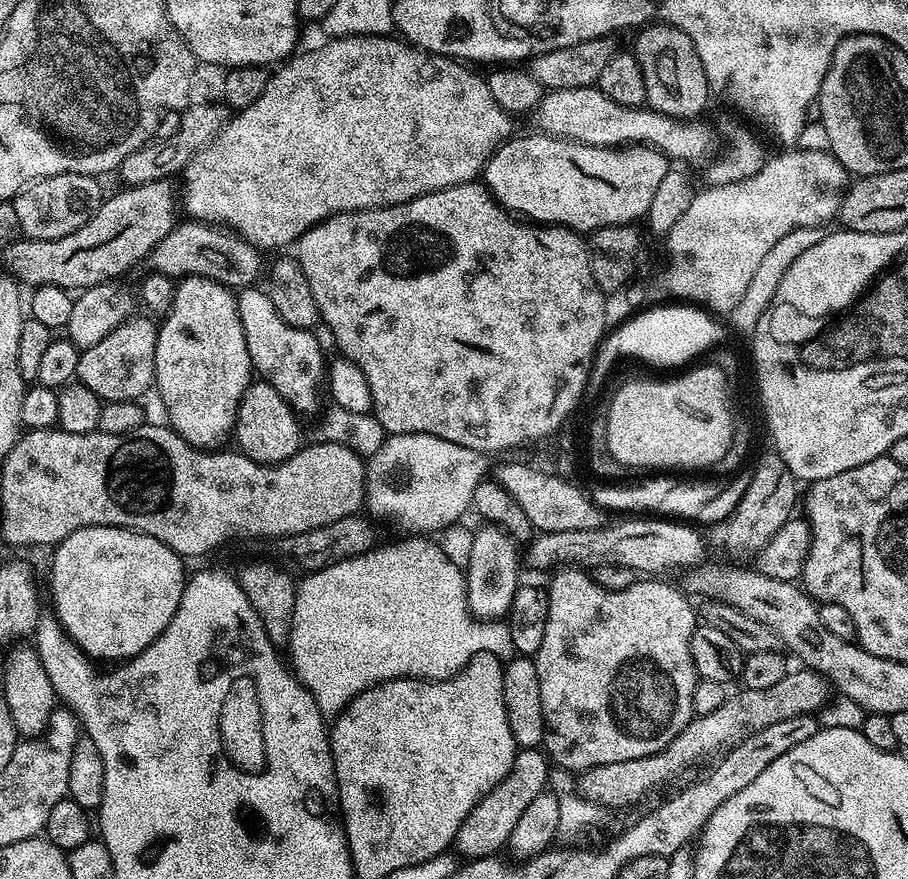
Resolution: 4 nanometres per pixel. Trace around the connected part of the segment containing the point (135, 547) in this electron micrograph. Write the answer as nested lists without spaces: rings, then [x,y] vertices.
[[[90,526],[55,545],[52,604],[68,636],[96,662],[127,662],[166,630],[186,583],[185,561],[158,538],[132,528]]]

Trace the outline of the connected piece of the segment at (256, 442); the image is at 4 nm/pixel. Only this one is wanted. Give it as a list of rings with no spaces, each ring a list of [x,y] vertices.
[[[253,382],[244,392],[244,401],[240,403],[236,415],[235,447],[259,464],[280,464],[302,446],[300,424],[296,417],[297,413],[288,405],[288,401],[282,398],[282,394],[274,390],[274,386]]]

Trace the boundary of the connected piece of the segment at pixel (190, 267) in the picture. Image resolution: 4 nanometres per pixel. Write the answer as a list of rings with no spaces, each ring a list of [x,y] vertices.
[[[180,222],[173,226],[170,234],[166,234],[166,238],[162,238],[162,242],[158,242],[149,253],[147,263],[152,264],[153,273],[173,278],[201,276],[207,280],[216,280],[232,290],[243,290],[257,283],[261,253],[253,244],[246,243],[231,231],[218,226],[187,223]]]

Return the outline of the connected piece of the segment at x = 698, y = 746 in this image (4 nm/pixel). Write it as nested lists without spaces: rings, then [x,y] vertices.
[[[788,671],[782,682],[777,682],[767,690],[741,687],[740,692],[733,691],[728,700],[722,702],[718,710],[714,710],[714,714],[696,716],[680,731],[678,738],[674,738],[674,742],[667,744],[658,754],[650,754],[646,758],[630,758],[626,762],[606,762],[606,766],[594,766],[586,772],[579,773],[580,799],[593,804],[597,810],[626,808],[646,795],[655,784],[670,779],[687,764],[694,763],[702,756],[731,745],[745,733],[757,732],[774,722],[783,722],[785,718],[798,718],[798,714],[811,716],[817,713],[825,699],[824,690],[828,690],[830,685],[825,677],[819,676],[816,672],[799,671]]]

